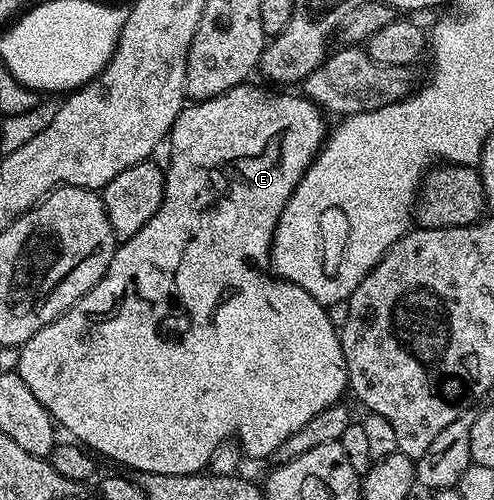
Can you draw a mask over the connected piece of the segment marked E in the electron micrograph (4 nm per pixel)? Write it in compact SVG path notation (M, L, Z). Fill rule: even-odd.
M250 84L237 85L206 101L190 103L183 108L182 114L170 129L170 166L167 164L164 169L164 199L156 215L152 215L152 219L148 219L148 223L144 223L144 227L136 231L136 235L125 238L115 248L112 263L108 263L108 271L104 271L100 283L96 283L92 291L82 296L64 315L36 331L36 335L32 335L32 339L28 339L17 350L16 372L20 379L24 379L24 383L28 383L28 391L36 395L36 399L49 411L55 422L61 428L63 425L74 436L71 438L75 442L81 443L99 458L107 457L110 461L131 465L138 473L201 474L209 466L210 457L218 446L231 439L236 439L247 458L269 458L276 447L280 447L280 443L284 443L288 435L300 431L300 427L304 427L304 423L308 423L312 415L324 411L324 407L339 404L343 400L342 392L345 394L348 389L342 338L332 319L328 319L327 306L308 295L304 287L296 287L296 283L283 281L270 270L270 248L282 208L296 191L300 179L310 169L314 158L318 156L318 151L328 136L328 124L325 121L327 118L323 110L305 95L297 92L294 94L294 91L275 91L273 88L261 89L258 85Z

